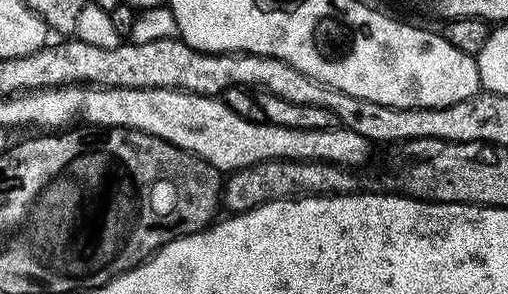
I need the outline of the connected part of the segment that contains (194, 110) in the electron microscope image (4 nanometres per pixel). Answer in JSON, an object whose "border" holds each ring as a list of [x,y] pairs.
{"border":[[[67,84],[64,88],[46,88],[43,92],[25,95],[19,101],[20,116],[28,124],[45,124],[45,129],[56,130],[68,126],[71,120],[81,116],[85,125],[105,128],[134,128],[137,132],[145,132],[151,136],[162,138],[166,142],[176,144],[182,150],[200,156],[207,164],[212,164],[224,174],[231,174],[240,168],[249,168],[258,162],[267,160],[322,160],[325,164],[342,164],[346,168],[359,169],[359,164],[368,160],[370,141],[362,138],[362,134],[354,134],[354,130],[343,126],[334,130],[292,130],[286,126],[274,126],[270,123],[255,124],[246,118],[238,118],[234,110],[224,104],[223,99],[215,96],[199,96],[189,92],[179,92],[169,88],[97,88],[83,84]]]}

